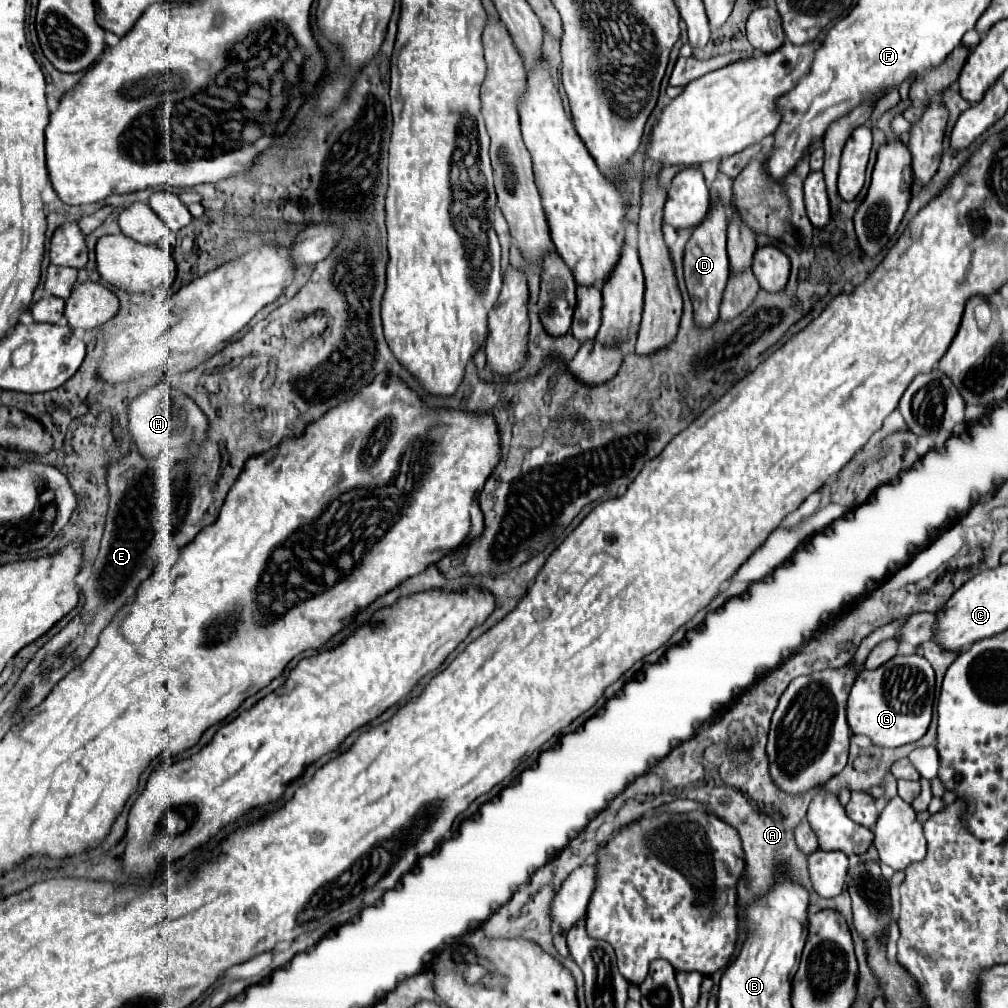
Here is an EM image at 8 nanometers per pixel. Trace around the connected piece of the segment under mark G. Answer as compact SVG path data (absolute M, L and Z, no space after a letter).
M918 654L894 656L876 670L862 670L858 674L848 696L848 724L854 730L854 734L868 736L876 746L896 748L916 742L926 734L932 720L932 706L934 706L934 670L930 662Z

